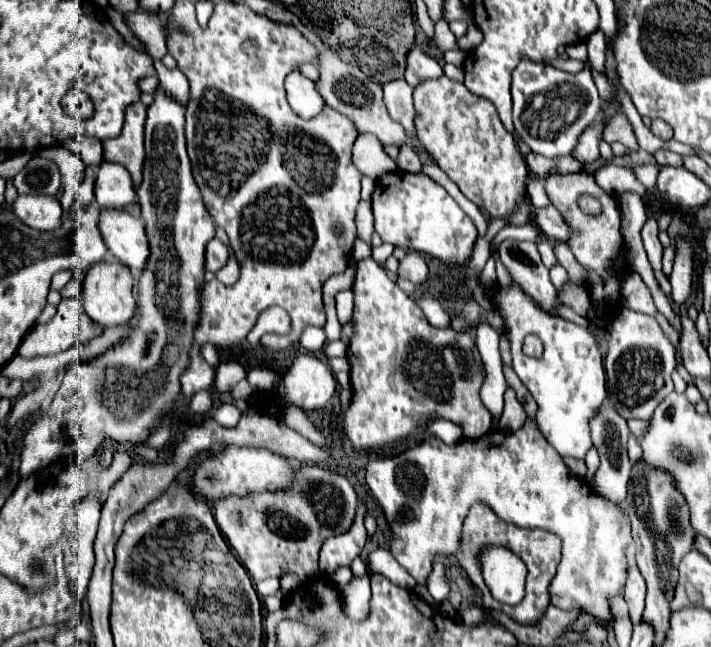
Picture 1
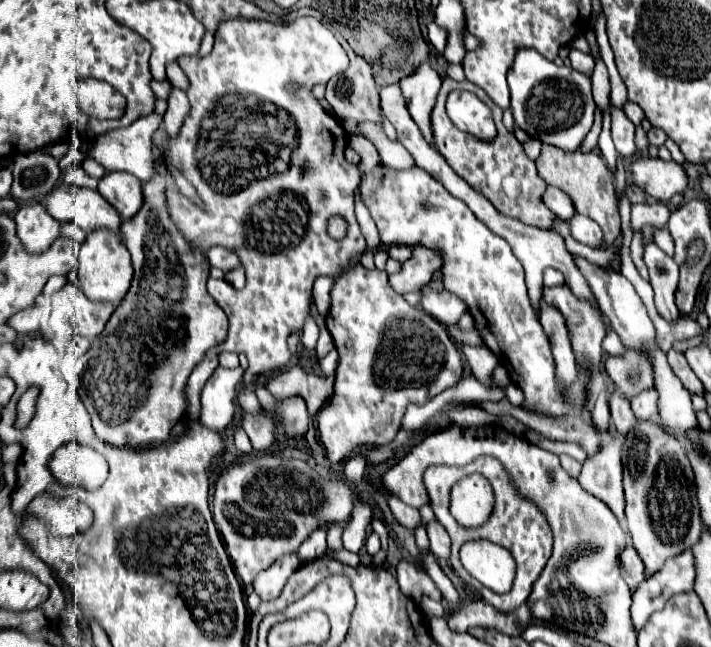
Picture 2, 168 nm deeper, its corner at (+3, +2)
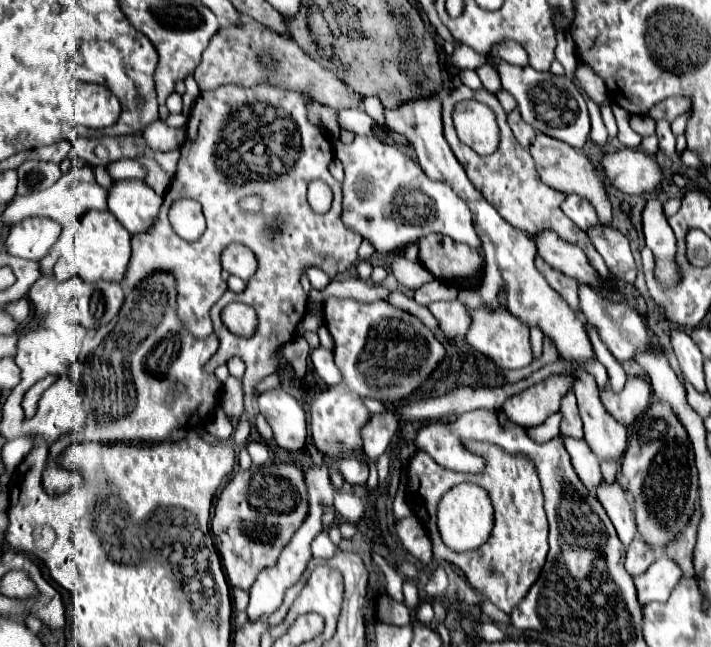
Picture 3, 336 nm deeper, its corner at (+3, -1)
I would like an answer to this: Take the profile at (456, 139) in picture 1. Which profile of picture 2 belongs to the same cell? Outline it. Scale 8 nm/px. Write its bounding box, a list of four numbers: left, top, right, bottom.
[432,78,554,228]

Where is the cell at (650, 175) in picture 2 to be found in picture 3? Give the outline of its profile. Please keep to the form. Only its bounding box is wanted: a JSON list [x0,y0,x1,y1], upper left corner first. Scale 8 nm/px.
[600,149,664,195]

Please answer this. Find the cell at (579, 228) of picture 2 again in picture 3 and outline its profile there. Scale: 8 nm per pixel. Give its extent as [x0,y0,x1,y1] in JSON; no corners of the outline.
[588,225,636,287]

